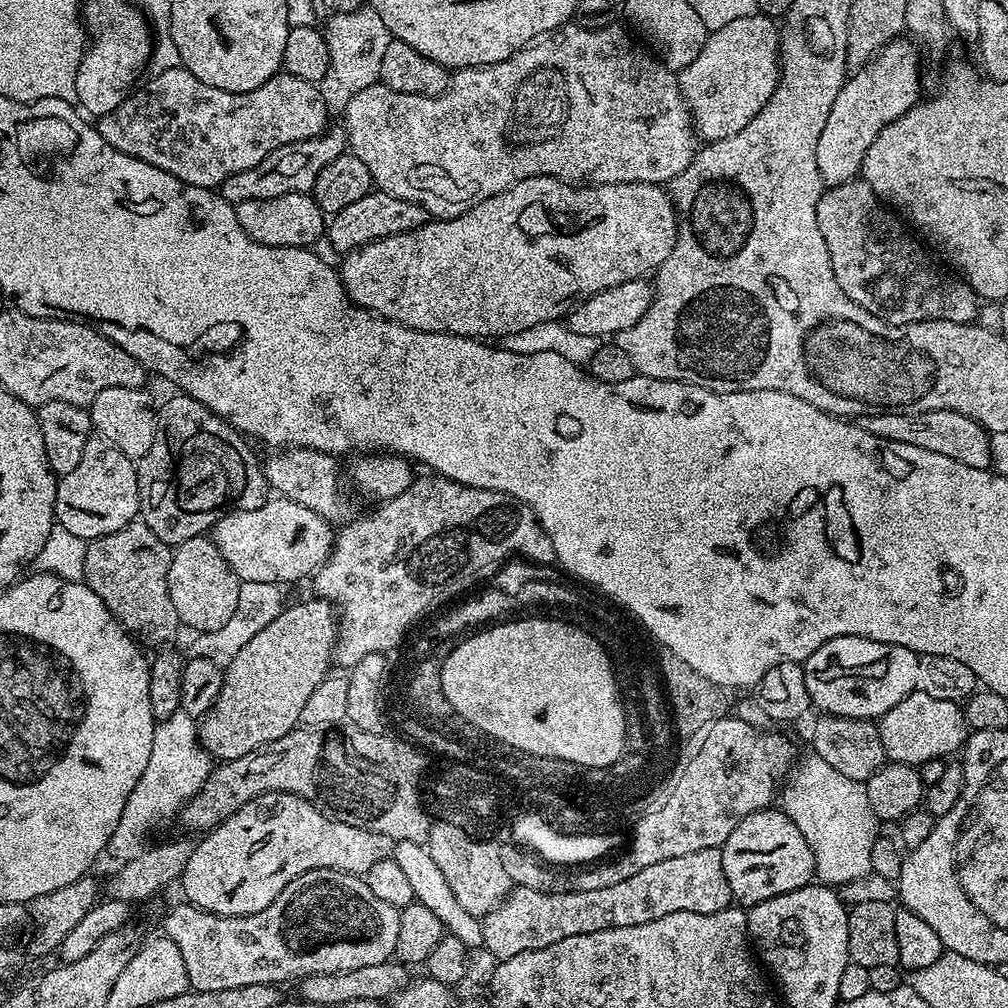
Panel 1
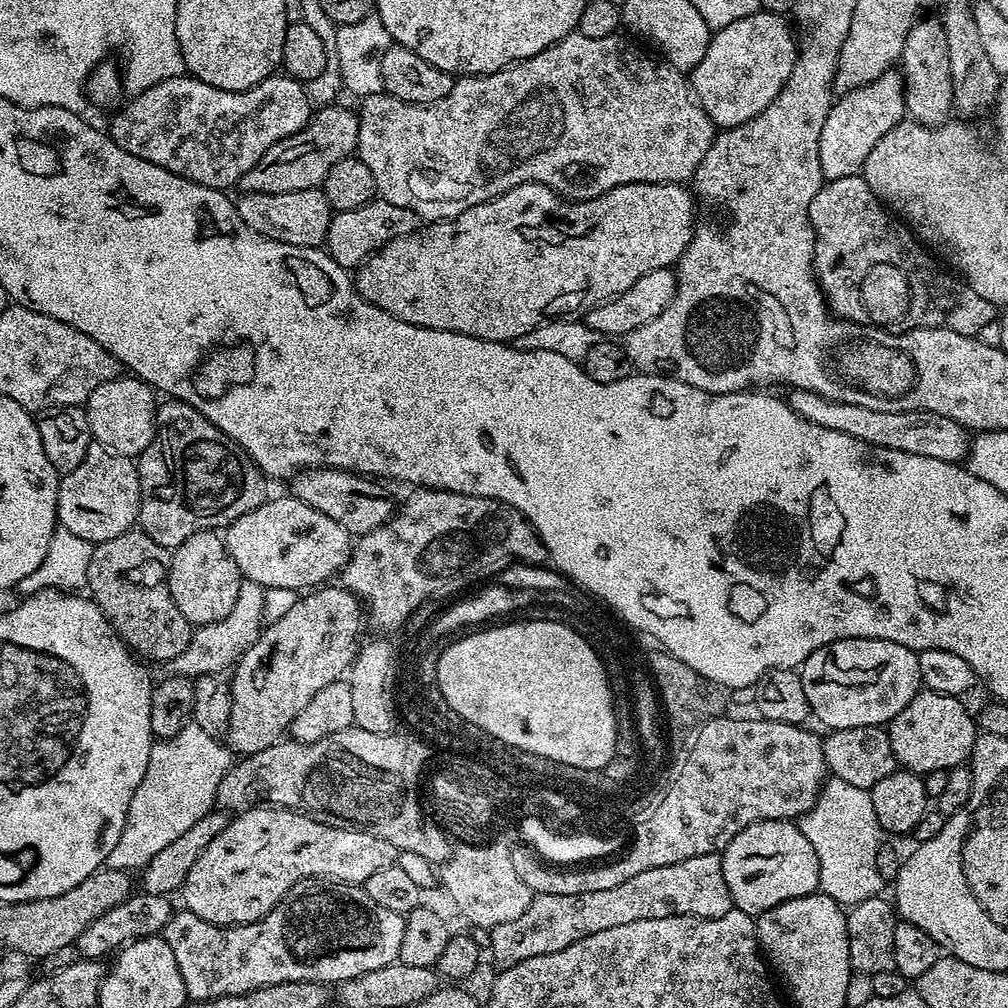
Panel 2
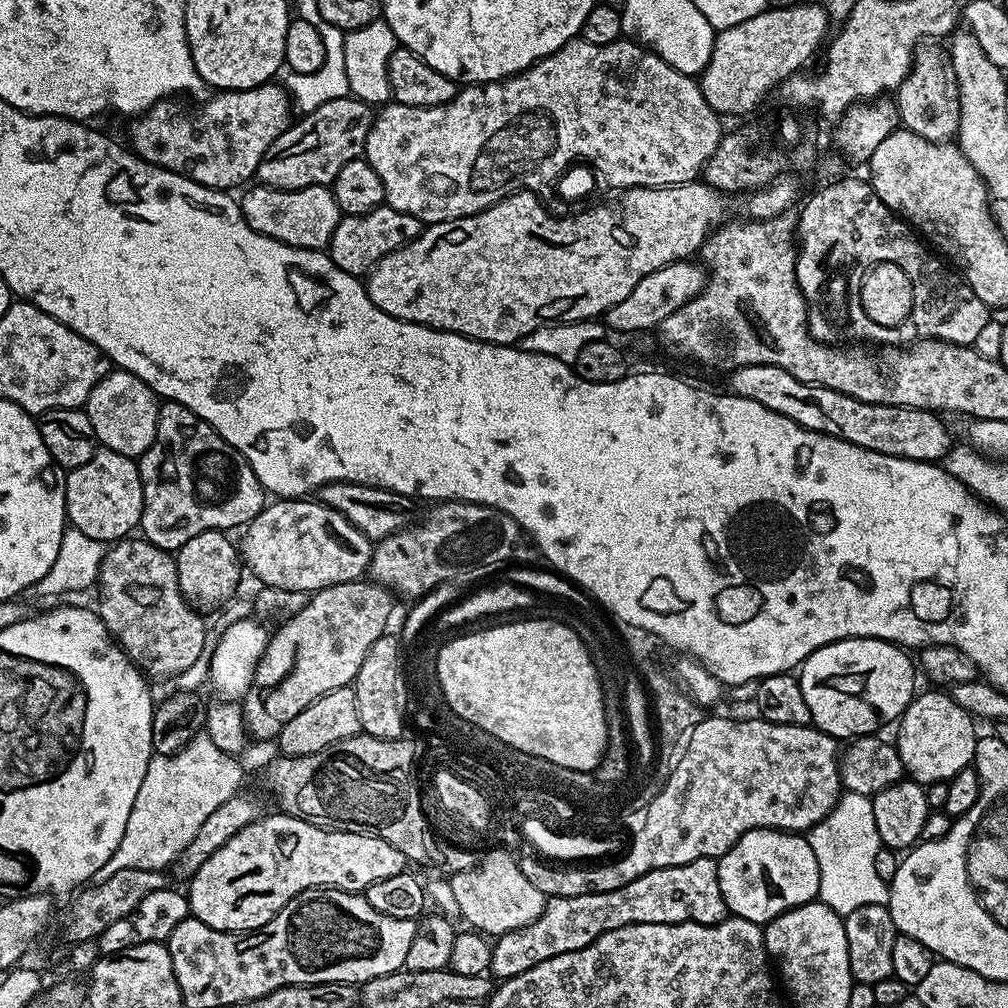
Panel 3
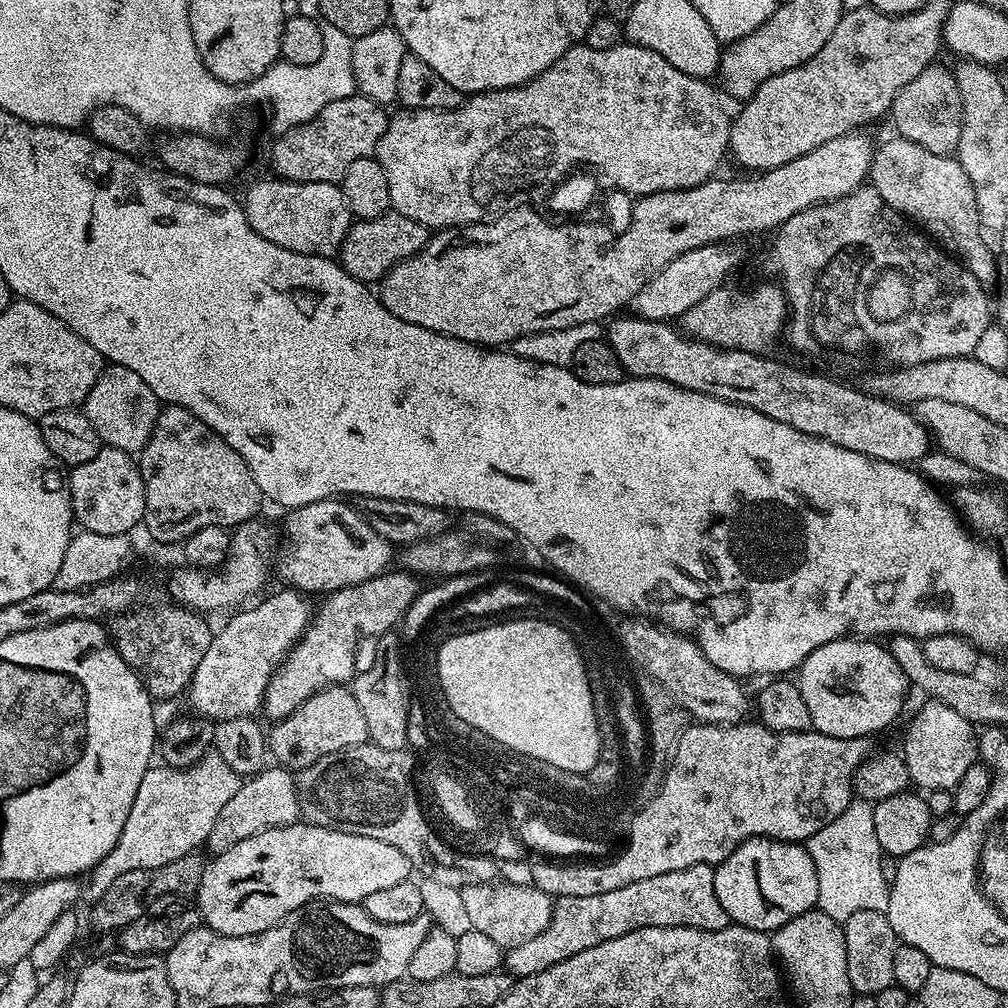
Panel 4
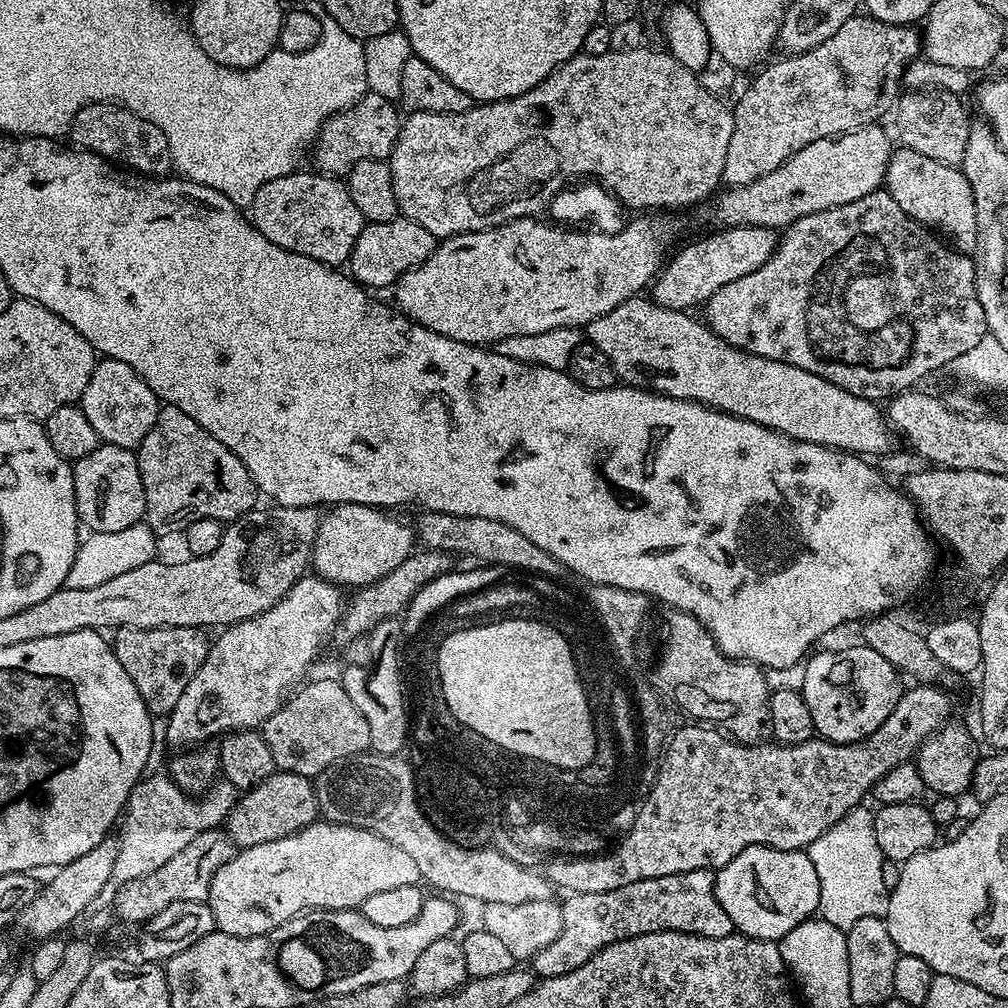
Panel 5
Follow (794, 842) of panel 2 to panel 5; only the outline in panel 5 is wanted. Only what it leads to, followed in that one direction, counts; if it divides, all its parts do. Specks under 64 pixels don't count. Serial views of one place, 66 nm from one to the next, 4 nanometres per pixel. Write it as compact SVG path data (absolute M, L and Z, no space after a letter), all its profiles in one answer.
M750 846L726 862L715 877L718 902L730 914L733 929L742 936L779 942L788 931L815 917L820 906L818 870L814 870L814 862L804 850L783 852Z

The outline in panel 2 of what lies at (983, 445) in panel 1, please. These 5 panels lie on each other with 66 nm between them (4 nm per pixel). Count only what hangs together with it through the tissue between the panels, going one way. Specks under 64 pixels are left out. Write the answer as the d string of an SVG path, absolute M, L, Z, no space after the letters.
M791 389L786 396L788 405L800 416L818 426L826 426L828 430L839 430L842 434L850 434L867 444L886 446L890 450L906 450L906 454L922 454L926 458L938 458L942 462L960 464L968 455L970 447L969 429L963 428L954 418L946 418L937 412L895 412L894 410L866 410L866 406L850 406L846 402L834 402L830 398L822 398L822 394L814 394L810 390Z

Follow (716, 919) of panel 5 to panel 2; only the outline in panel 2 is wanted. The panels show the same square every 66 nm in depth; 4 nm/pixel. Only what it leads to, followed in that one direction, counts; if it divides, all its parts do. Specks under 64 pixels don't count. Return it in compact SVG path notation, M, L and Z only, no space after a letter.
M714 852L698 854L698 858L686 858L670 866L645 870L627 882L621 882L619 886L614 886L610 890L597 890L594 894L533 895L530 906L526 906L526 910L522 910L518 918L510 918L510 922L502 922L497 928L491 929L487 947L492 948L492 960L497 964L495 967L503 970L510 966L518 966L518 962L526 962L526 958L538 958L538 954L554 954L558 950L566 950L566 946L590 934L598 934L598 930L610 930L610 926L626 926L626 922L642 922L646 918L667 916L718 918L733 911L733 908L732 895L724 877L723 859Z

